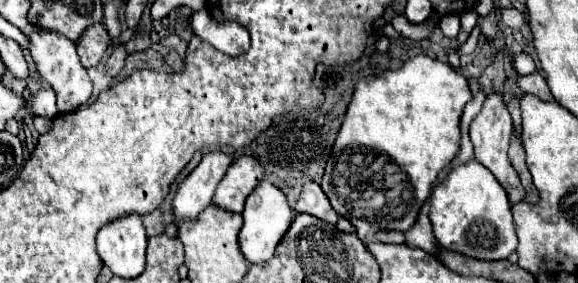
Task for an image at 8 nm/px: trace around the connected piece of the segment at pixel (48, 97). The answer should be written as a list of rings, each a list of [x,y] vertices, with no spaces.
[[[41,90],[41,92],[33,98],[33,114],[35,114],[35,116],[43,116],[43,118],[53,118],[53,116],[57,114],[53,90]]]

